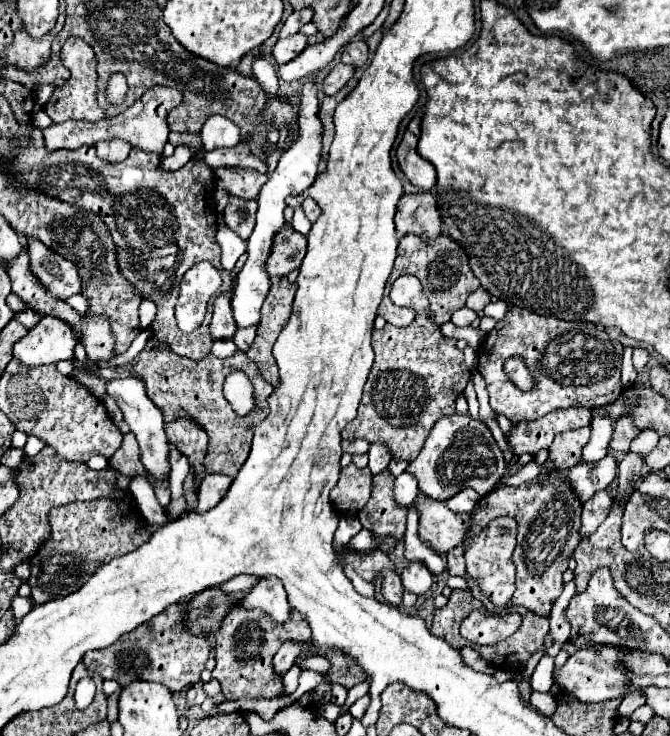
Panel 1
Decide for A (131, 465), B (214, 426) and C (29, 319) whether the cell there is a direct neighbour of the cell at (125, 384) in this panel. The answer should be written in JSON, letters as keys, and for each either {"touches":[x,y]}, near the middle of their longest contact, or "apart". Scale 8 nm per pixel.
{"A":{"touches":[139,457]},"B":{"touches":[149,397]},"C":"apart"}

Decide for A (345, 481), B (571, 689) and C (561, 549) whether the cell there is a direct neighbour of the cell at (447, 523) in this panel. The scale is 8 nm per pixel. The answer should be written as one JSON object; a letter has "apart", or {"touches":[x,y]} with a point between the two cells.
{"A":"apart","B":"apart","C":{"touches":[470,523]}}

